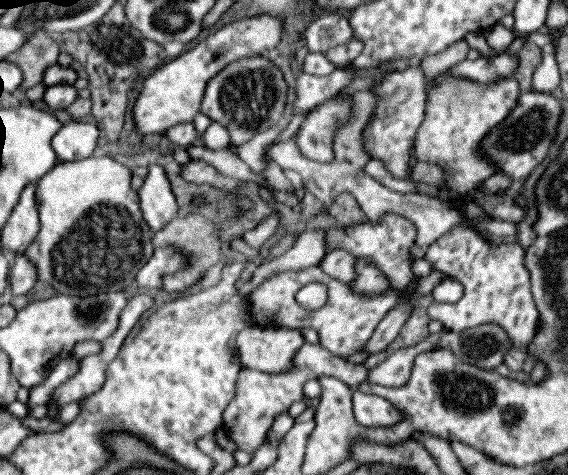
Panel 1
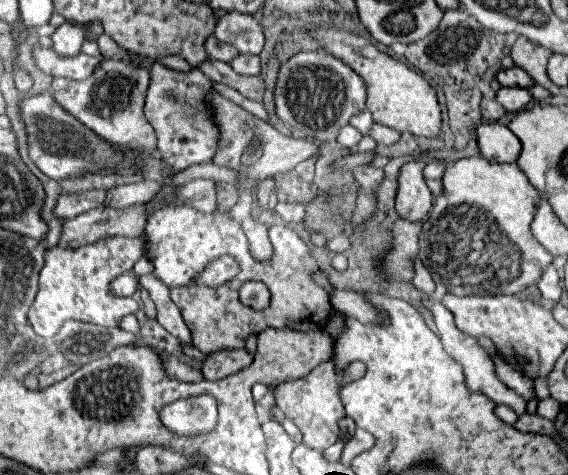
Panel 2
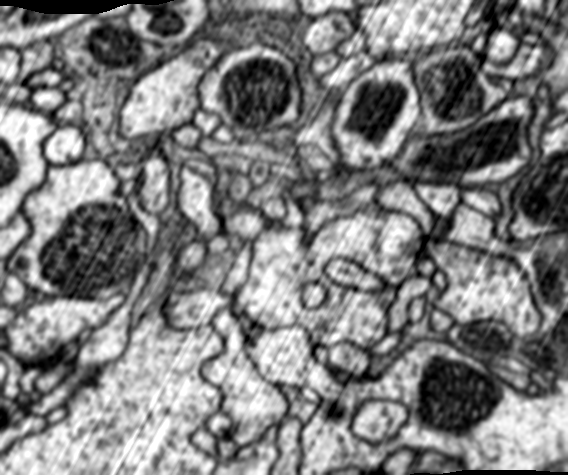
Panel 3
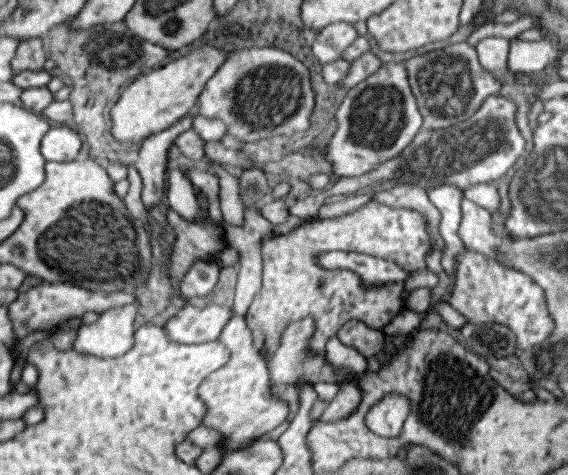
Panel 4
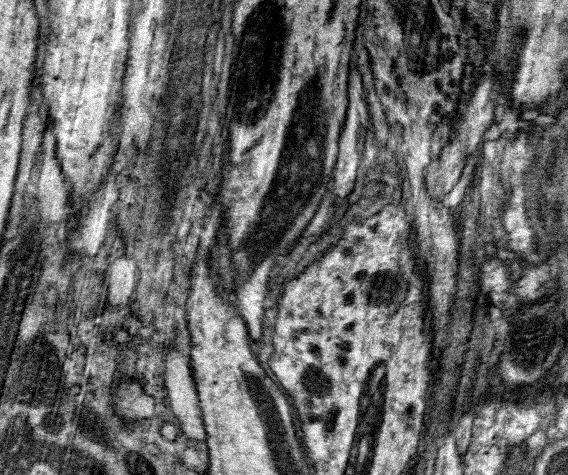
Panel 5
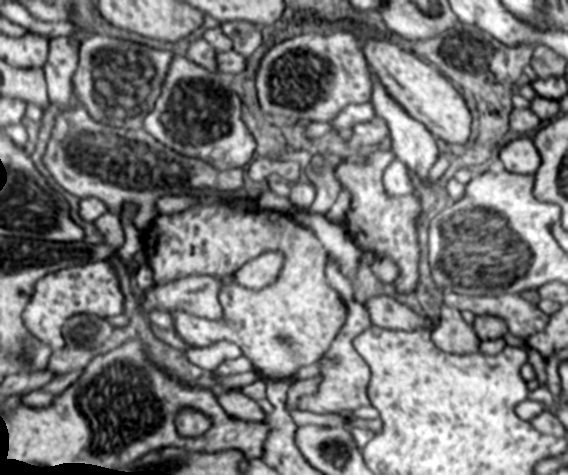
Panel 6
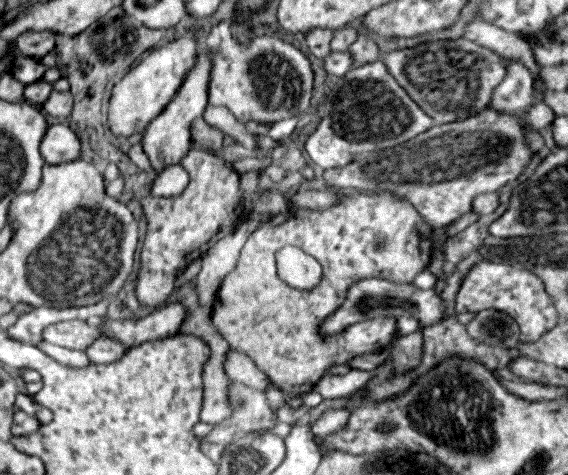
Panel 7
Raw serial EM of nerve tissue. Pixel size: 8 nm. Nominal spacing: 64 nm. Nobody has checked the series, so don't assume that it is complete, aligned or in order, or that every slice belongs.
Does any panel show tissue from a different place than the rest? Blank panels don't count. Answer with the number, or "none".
5

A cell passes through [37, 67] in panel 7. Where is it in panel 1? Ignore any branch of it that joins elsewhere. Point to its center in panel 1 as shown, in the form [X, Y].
[56, 75]

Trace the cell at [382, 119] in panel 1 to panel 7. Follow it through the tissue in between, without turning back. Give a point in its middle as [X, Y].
[368, 113]

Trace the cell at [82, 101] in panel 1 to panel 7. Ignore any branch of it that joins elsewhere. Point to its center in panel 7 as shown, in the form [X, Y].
[60, 104]

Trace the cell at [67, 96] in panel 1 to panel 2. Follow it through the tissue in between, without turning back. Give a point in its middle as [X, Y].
[513, 99]

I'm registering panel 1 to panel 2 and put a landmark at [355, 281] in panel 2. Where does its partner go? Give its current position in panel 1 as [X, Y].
[212, 281]

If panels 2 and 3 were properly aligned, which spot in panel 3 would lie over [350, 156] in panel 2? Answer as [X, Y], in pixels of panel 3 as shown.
[217, 156]

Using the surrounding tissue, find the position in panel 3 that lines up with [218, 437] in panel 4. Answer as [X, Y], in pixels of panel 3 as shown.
[227, 422]

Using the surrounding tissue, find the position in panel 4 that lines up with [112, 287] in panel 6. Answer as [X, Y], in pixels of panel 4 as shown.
[470, 287]

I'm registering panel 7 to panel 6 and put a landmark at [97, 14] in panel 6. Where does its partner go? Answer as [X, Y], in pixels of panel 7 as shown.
[474, 20]

